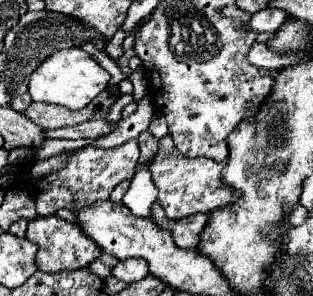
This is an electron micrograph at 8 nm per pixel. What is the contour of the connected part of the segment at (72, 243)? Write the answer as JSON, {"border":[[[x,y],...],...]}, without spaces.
{"border":[[[50,215],[50,217],[36,217],[34,221],[28,223],[28,229],[26,229],[26,239],[34,241],[38,245],[38,253],[36,253],[36,267],[44,273],[58,273],[58,271],[64,271],[64,269],[82,269],[86,267],[90,261],[94,261],[96,257],[100,257],[100,247],[90,239],[86,237],[86,233],[74,225],[74,223],[68,223],[56,215]]]}

